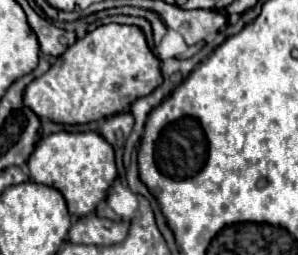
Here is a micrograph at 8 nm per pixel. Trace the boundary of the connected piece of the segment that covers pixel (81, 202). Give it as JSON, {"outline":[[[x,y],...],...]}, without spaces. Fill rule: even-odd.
{"outline":[[[57,132],[45,136],[35,146],[27,166],[29,166],[31,180],[59,190],[67,202],[69,212],[77,218],[95,212],[95,208],[103,200],[107,200],[109,188],[117,178],[113,148],[95,132],[81,132],[81,134]]]}

